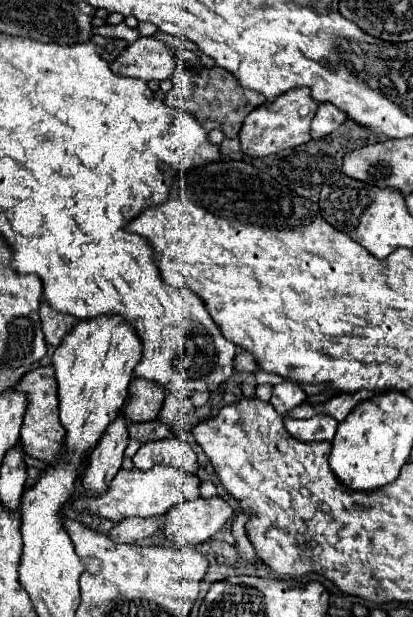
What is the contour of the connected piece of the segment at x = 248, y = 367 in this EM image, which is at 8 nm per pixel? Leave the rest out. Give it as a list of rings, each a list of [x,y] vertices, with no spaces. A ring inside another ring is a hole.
[[[242,351],[242,353],[238,353],[236,359],[234,359],[234,369],[236,369],[236,371],[246,371],[246,373],[250,373],[250,371],[256,371],[258,367],[254,365],[254,357],[250,357],[250,353]]]

